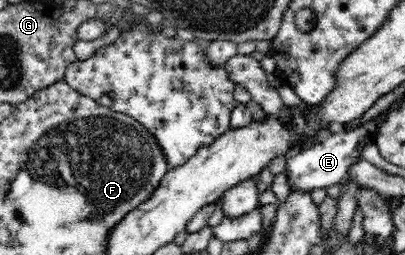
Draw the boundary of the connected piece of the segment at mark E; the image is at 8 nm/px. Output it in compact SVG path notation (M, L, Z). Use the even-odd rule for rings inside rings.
M389 112L382 113L378 117L350 130L342 129L328 134L316 145L311 145L304 152L296 153L287 162L286 174L294 190L308 190L311 194L314 189L327 189L330 185L343 183L352 165L355 165L362 158L360 153L366 145L374 143L374 137L380 132L380 125L384 123L384 117Z

